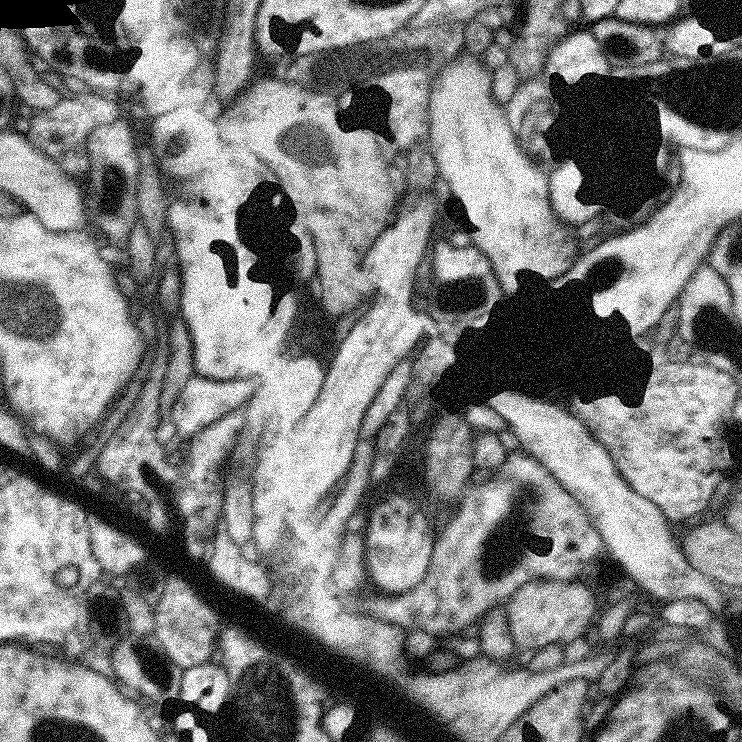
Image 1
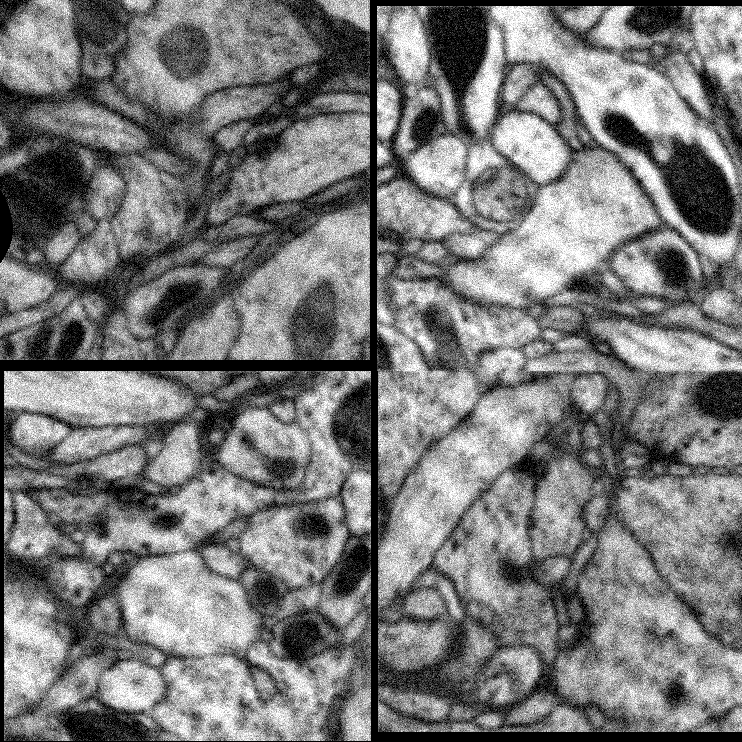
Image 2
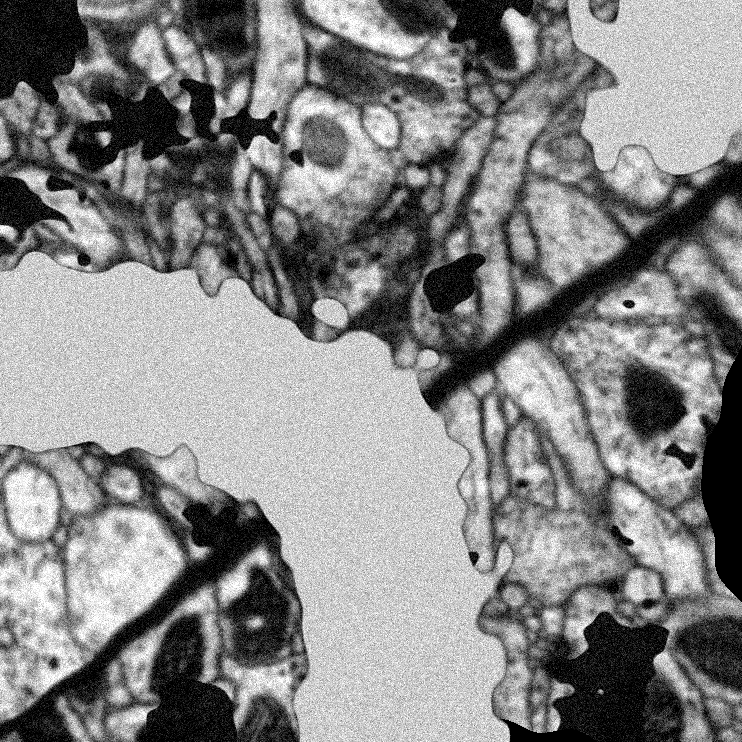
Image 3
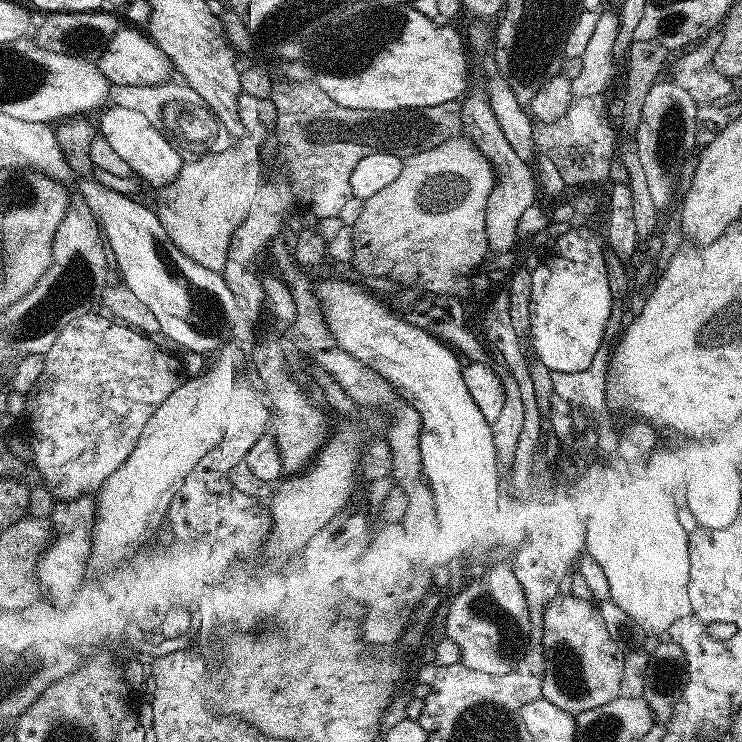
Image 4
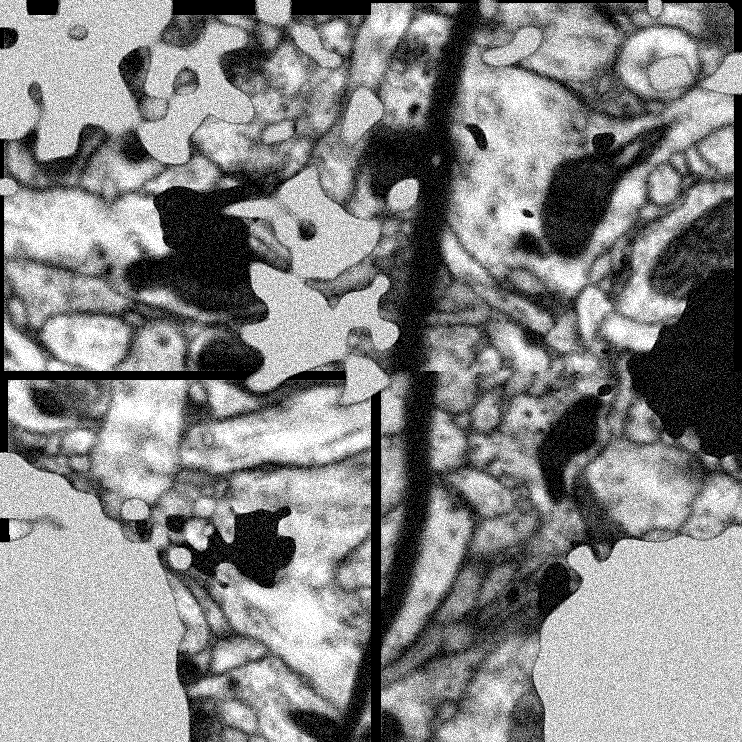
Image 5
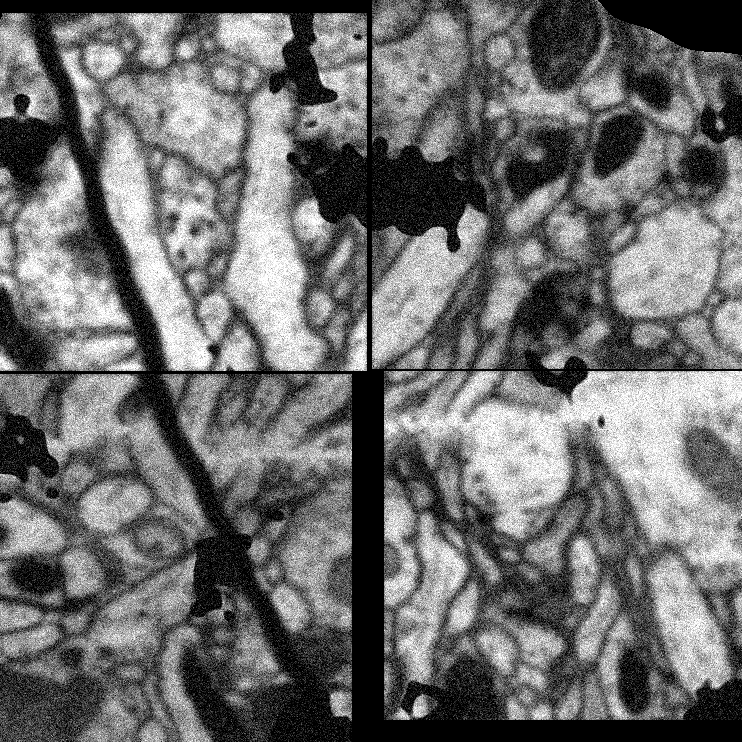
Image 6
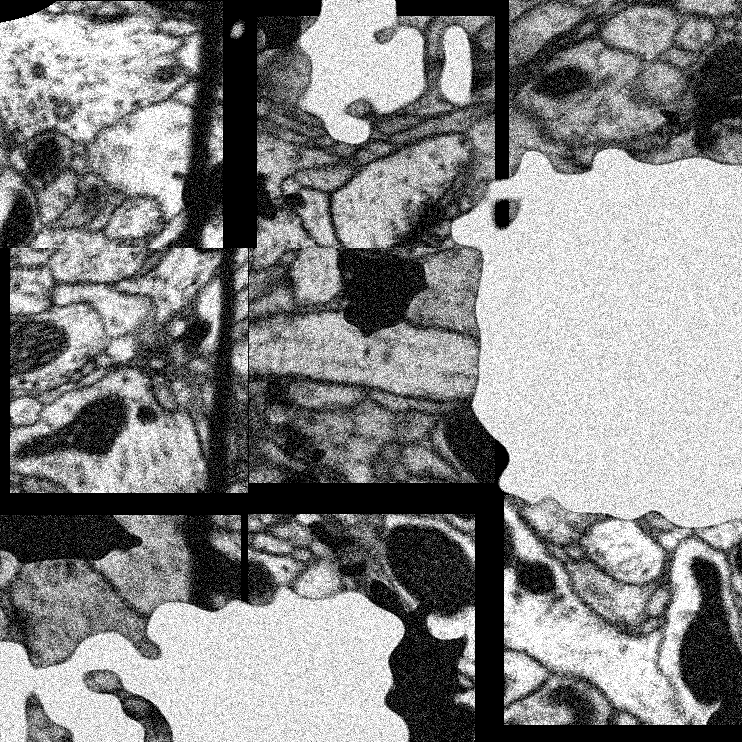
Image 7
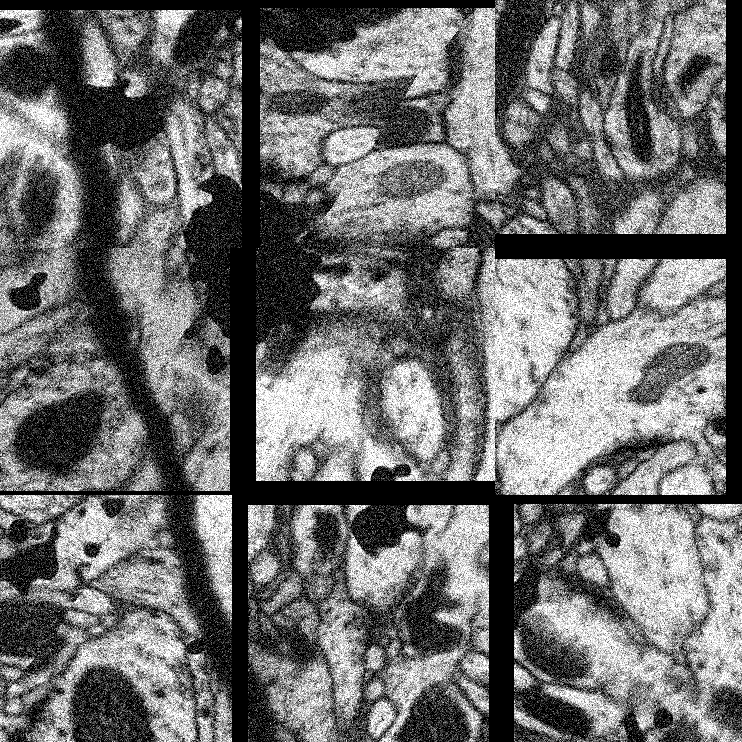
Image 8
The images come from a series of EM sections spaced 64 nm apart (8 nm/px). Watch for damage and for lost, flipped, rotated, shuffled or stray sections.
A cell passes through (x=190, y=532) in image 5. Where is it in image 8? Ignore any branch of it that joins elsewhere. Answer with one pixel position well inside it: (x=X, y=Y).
(x=352, y=143)

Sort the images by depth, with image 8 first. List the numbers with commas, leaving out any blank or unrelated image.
8, 3, 6, 4, 2, 1, 7, 5

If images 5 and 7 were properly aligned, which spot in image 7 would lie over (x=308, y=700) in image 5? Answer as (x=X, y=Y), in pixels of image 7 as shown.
(x=562, y=106)

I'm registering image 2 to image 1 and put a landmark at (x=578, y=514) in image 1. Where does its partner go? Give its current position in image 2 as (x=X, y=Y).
(x=480, y=498)

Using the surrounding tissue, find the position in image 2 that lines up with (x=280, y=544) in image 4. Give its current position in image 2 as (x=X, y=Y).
(x=506, y=623)

